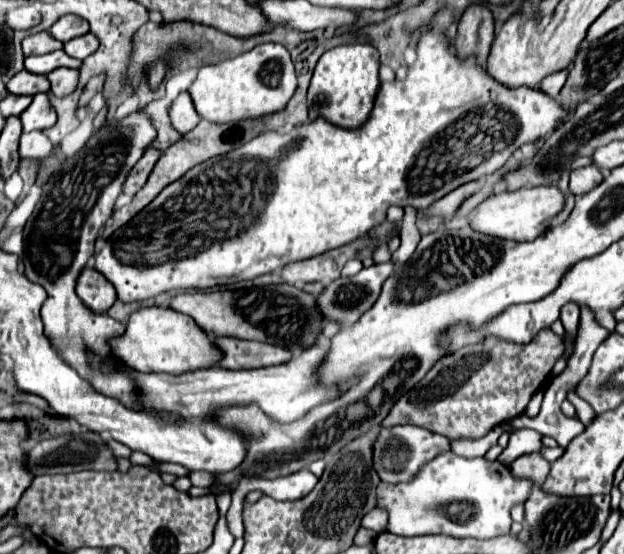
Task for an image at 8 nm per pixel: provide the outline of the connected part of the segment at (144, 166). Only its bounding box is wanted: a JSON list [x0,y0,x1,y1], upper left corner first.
[124,148,162,196]

